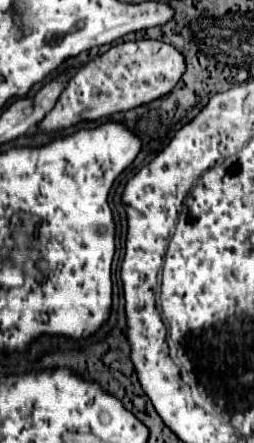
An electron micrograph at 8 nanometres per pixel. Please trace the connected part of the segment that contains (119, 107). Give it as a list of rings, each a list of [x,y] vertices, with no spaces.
[[[142,39],[114,45],[104,55],[92,59],[70,77],[54,109],[44,115],[44,119],[36,125],[36,131],[62,131],[82,121],[98,121],[102,117],[110,117],[114,113],[122,113],[160,99],[174,89],[184,71],[184,55],[180,55],[180,51],[176,51],[168,43]]]

